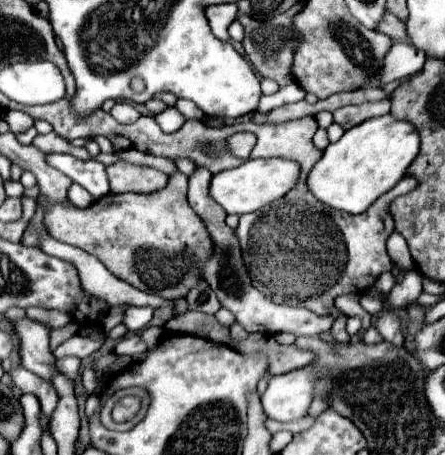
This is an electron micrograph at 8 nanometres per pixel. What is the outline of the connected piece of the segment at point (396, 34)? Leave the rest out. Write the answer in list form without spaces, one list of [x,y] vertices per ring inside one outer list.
[[[386,11],[386,17],[382,17],[382,21],[376,25],[376,29],[378,29],[380,33],[386,33],[386,35],[392,37],[392,39],[400,39],[400,41],[406,39],[404,23],[402,23],[398,17],[394,17],[390,11]]]

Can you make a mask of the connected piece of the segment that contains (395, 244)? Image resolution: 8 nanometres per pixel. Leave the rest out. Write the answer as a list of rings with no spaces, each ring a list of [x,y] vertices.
[[[394,231],[390,237],[388,237],[388,253],[394,261],[398,261],[404,269],[412,269],[414,267],[414,261],[412,261],[412,255],[408,251],[408,245],[406,245],[406,239],[402,235],[398,235],[398,231]]]

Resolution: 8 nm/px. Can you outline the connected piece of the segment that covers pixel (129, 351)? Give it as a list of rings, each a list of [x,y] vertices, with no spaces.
[[[132,333],[132,335],[126,335],[126,337],[122,337],[122,339],[118,341],[114,353],[116,353],[116,355],[128,355],[128,357],[132,357],[132,355],[144,353],[146,349],[148,349],[148,347],[146,347],[146,343],[142,341],[142,337],[140,337],[138,333]]]

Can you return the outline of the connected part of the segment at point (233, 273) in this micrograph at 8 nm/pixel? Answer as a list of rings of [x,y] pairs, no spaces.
[[[196,167],[194,173],[188,179],[188,201],[192,205],[192,209],[198,213],[198,217],[202,217],[202,221],[206,223],[210,237],[214,241],[214,255],[212,259],[204,265],[204,279],[206,283],[214,289],[214,293],[218,295],[218,301],[222,307],[226,307],[228,311],[234,313],[236,321],[248,331],[248,333],[292,333],[296,337],[318,337],[326,331],[330,331],[334,317],[318,317],[316,313],[304,309],[304,307],[288,307],[288,305],[276,305],[272,301],[268,301],[258,289],[252,287],[248,271],[242,263],[242,255],[240,255],[240,247],[238,247],[238,239],[234,235],[234,231],[224,223],[224,209],[218,207],[214,201],[210,201],[208,197],[208,185],[210,185],[212,173],[206,167]]]

